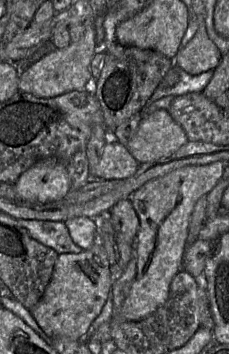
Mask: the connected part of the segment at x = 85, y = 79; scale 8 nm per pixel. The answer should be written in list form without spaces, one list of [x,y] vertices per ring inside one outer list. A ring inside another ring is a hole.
[[[90,21],[82,40],[70,43],[66,48],[52,50],[26,69],[19,71],[19,91],[41,98],[50,98],[89,87],[93,82],[91,60],[97,49],[96,30],[93,21]]]

